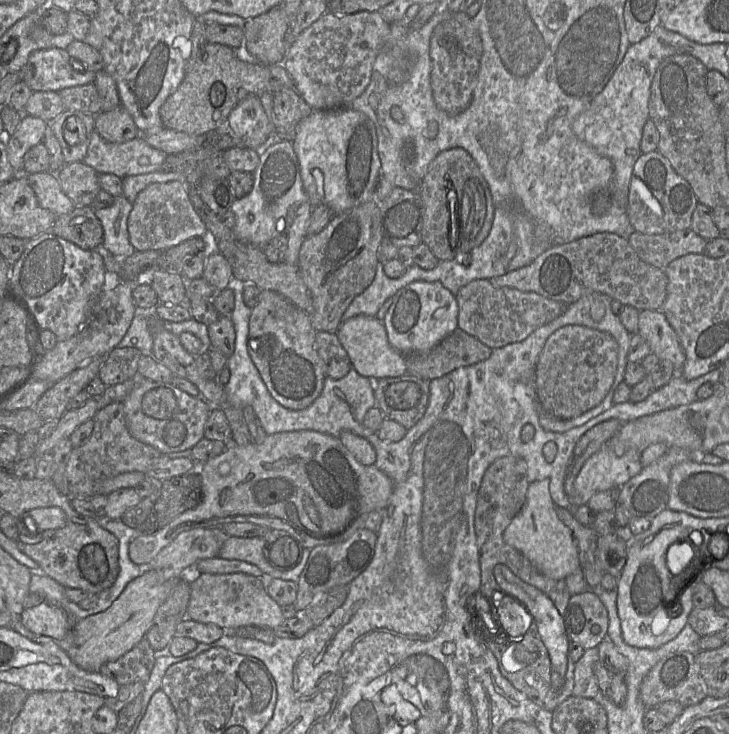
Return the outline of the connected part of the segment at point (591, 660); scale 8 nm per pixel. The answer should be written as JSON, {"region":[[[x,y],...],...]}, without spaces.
{"region":[[[598,648],[585,650],[583,656],[575,662],[573,695],[583,698],[597,699],[600,695],[593,665],[599,660]]]}

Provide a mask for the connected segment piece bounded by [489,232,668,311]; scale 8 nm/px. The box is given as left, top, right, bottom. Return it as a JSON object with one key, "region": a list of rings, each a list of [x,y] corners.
{"region":[[[608,232],[552,246],[530,264],[505,275],[492,277],[489,281],[497,287],[535,292],[566,305],[585,295],[602,293],[639,311],[661,310],[668,284],[664,269],[645,263],[637,256],[628,239]]]}

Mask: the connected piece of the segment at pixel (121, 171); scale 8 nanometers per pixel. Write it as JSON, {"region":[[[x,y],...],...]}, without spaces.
{"region":[[[94,131],[82,162],[98,174],[114,174],[123,179],[161,171],[166,156],[151,147],[141,134],[123,143],[111,143]]]}

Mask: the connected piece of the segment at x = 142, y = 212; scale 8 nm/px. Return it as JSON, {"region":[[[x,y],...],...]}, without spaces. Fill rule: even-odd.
{"region":[[[183,180],[153,183],[140,191],[128,217],[128,233],[137,251],[165,251],[193,237],[209,238],[209,231],[194,210]]]}

